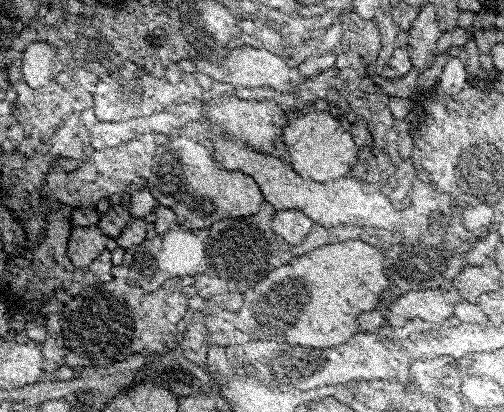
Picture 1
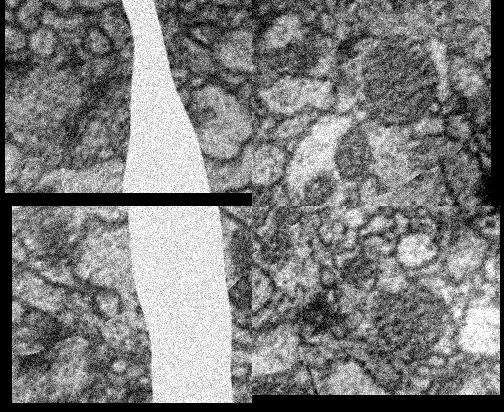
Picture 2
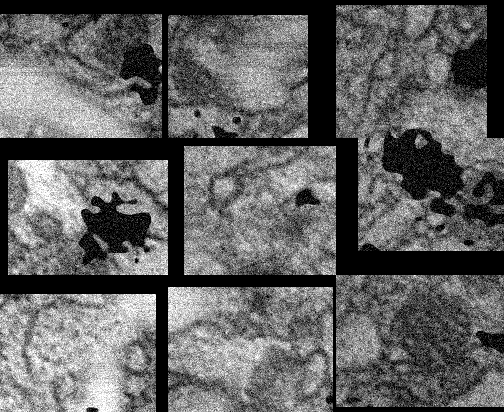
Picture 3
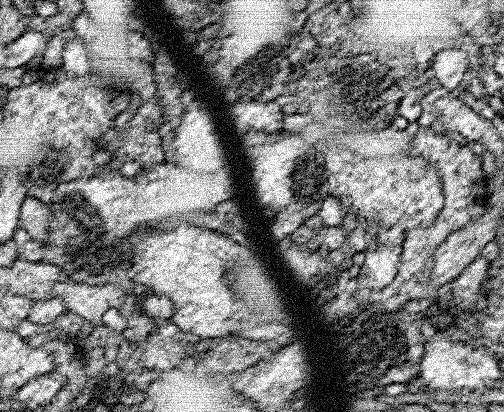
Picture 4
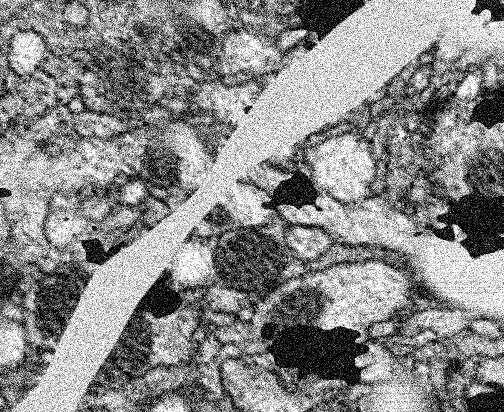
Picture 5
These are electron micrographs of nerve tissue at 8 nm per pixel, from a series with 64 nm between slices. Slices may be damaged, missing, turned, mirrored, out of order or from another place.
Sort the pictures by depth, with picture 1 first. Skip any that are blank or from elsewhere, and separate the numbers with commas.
1, 5, 4, 3, 2

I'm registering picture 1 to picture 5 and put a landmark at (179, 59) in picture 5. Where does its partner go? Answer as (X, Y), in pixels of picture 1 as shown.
(189, 68)

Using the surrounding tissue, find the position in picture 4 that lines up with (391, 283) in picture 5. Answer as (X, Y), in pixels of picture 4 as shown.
(165, 251)

